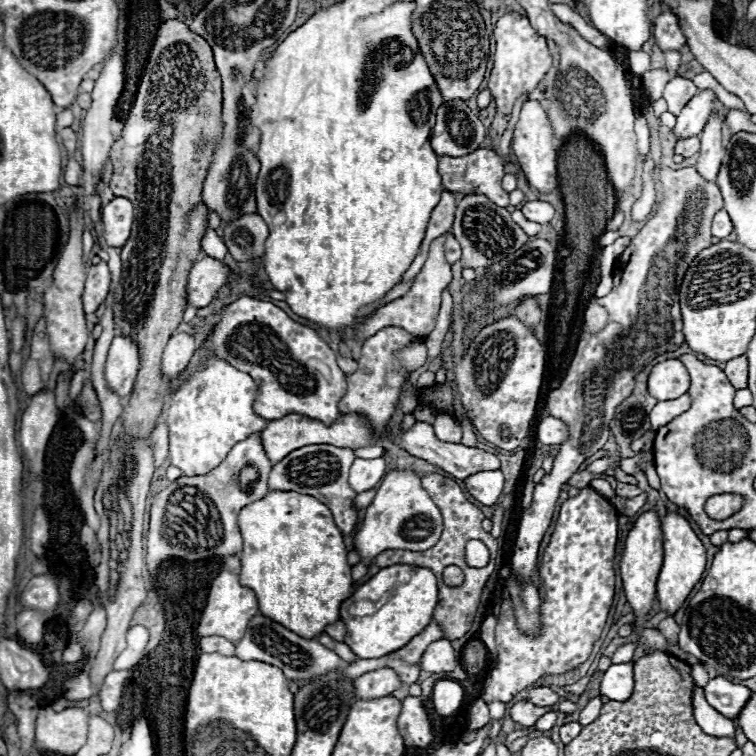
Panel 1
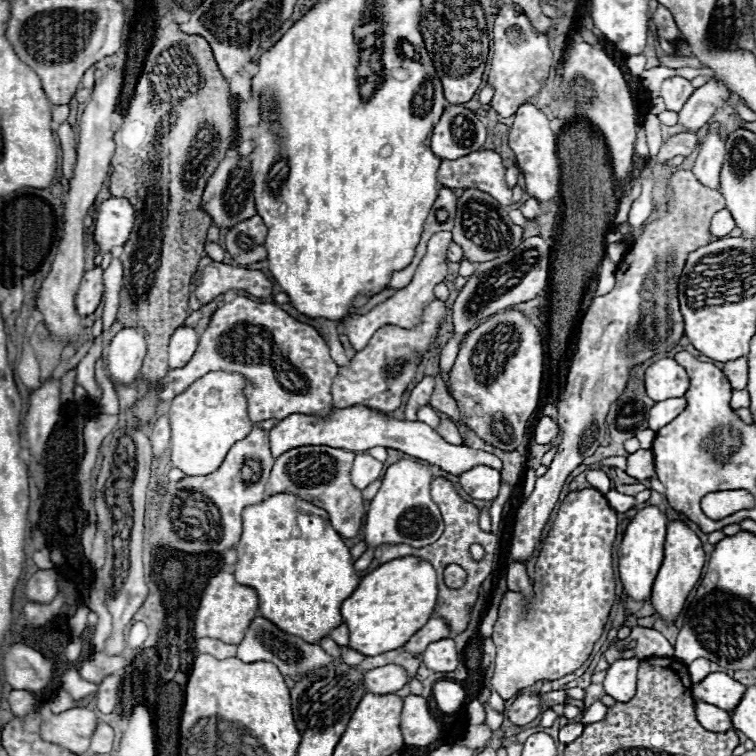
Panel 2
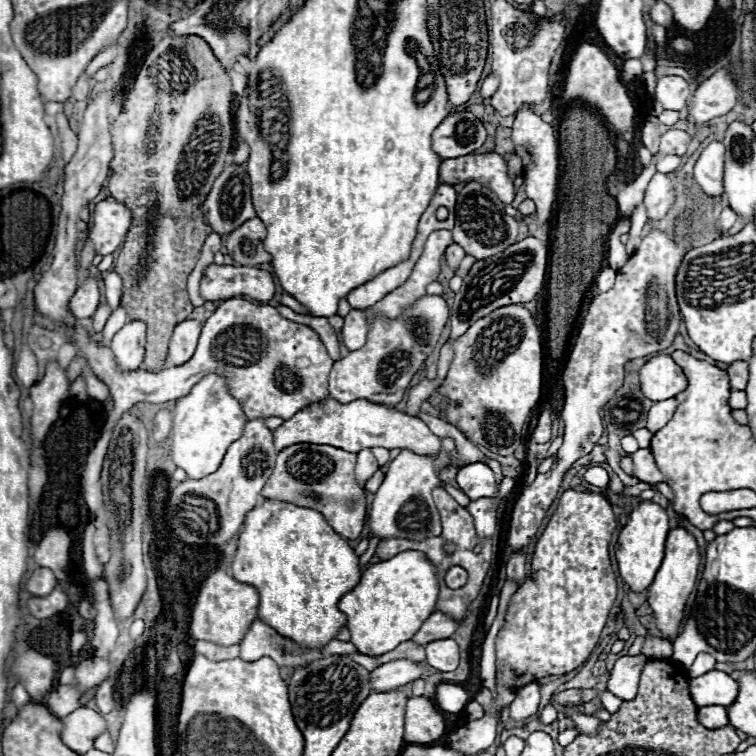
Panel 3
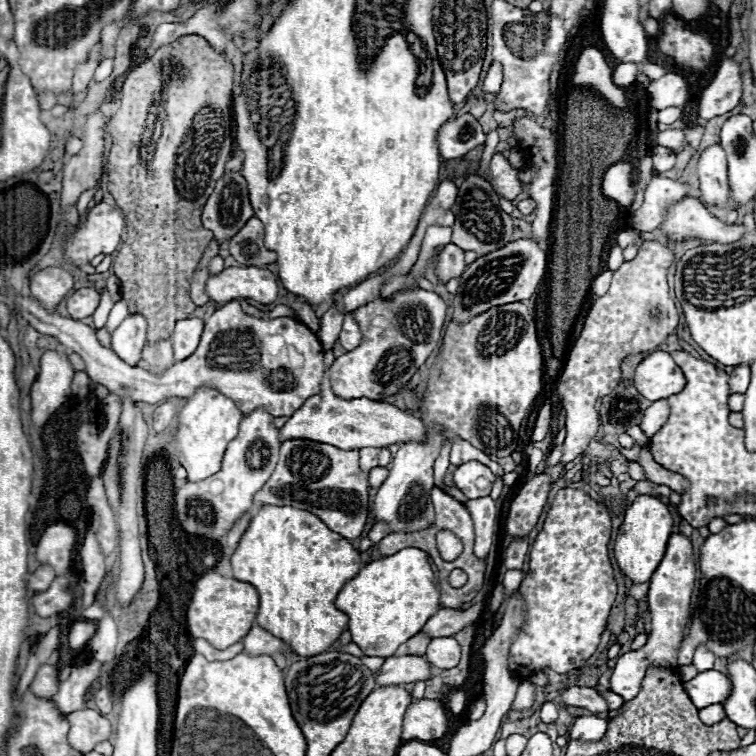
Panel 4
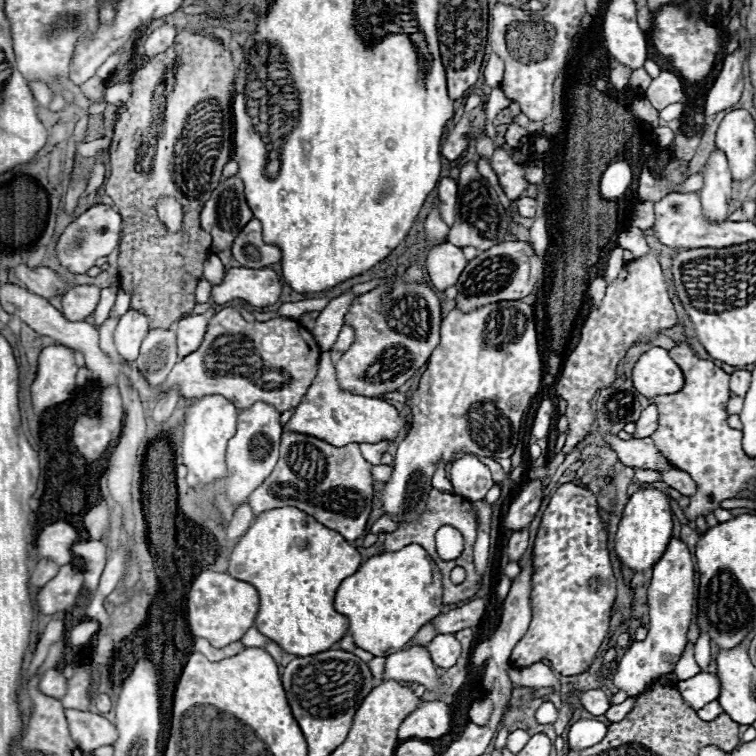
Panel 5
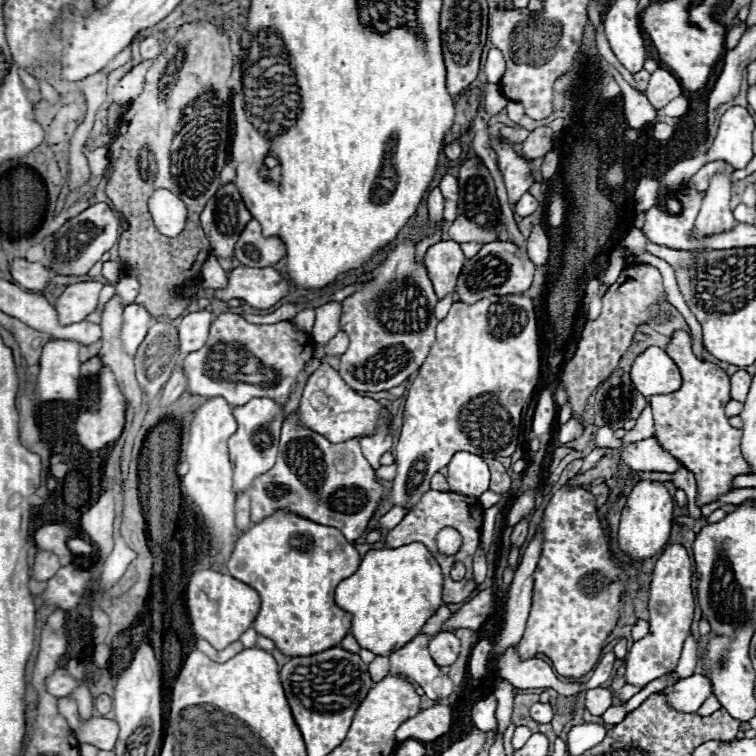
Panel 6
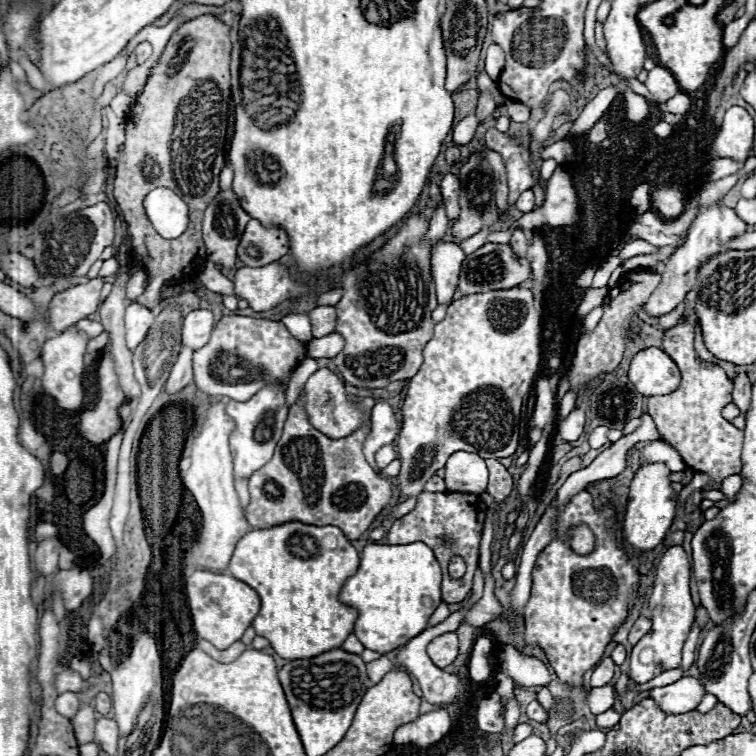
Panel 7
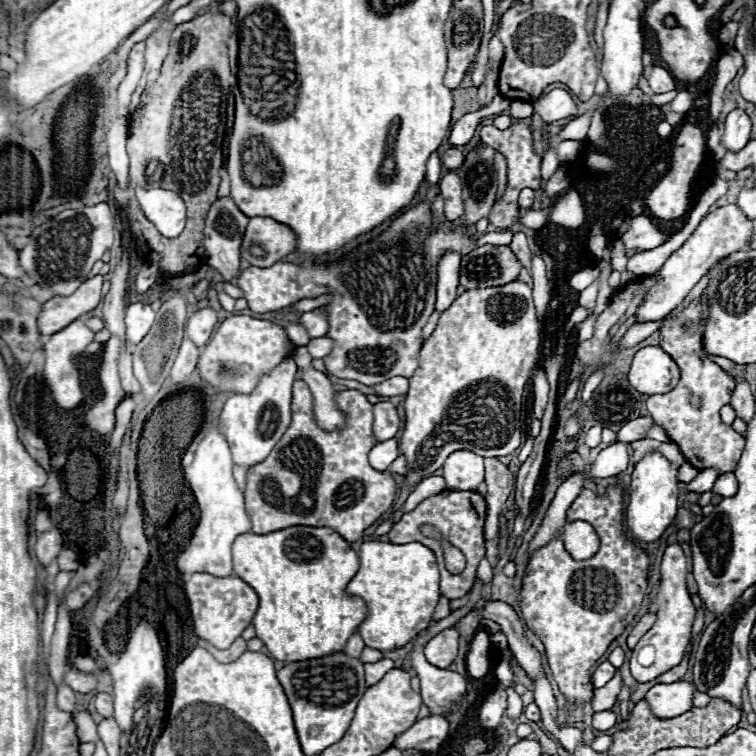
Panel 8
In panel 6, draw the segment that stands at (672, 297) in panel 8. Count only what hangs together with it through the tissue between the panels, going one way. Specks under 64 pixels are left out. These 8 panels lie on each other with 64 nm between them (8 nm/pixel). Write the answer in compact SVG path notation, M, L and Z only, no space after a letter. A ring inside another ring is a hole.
M718 172L710 178L710 186L704 192L702 208L696 218L696 236L708 236L716 232L726 232L738 222L730 210L730 196L732 196L732 182L730 172Z

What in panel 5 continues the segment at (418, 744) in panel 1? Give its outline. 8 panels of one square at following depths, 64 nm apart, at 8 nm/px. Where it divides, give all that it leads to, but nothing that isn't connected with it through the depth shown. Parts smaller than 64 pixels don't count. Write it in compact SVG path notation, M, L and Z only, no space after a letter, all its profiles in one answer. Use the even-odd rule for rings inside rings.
M442 700L422 702L402 724L398 730L400 740L410 740L410 736L418 740L434 740L444 736L450 730L450 708Z

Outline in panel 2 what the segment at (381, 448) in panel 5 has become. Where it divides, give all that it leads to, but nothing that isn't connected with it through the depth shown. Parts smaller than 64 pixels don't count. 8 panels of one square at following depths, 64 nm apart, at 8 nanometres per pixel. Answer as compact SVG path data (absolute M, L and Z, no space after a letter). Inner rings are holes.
M358 454L354 460L354 466L352 466L352 472L350 472L352 484L358 490L364 490L366 486L370 486L374 480L380 478L382 468L384 468L384 464L380 460L374 460L372 456L366 456L366 454Z

